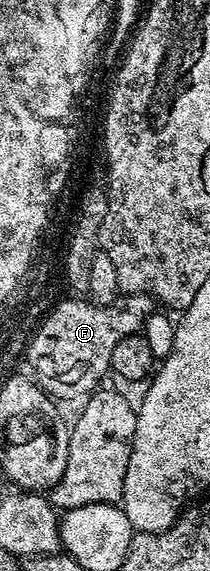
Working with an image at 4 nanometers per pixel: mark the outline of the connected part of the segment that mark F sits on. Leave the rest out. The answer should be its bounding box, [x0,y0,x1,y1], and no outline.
[25,294,157,400]

